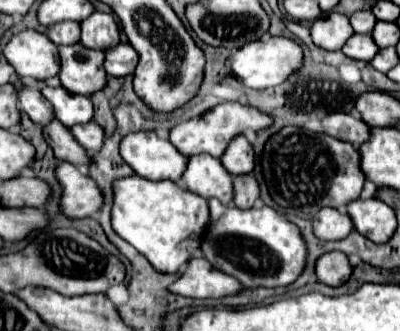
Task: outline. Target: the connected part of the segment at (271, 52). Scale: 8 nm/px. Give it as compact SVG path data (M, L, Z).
M267 34L265 38L261 38L257 42L249 42L249 44L241 46L227 60L227 68L231 70L231 74L237 80L241 80L247 88L255 88L255 90L265 90L265 88L283 84L301 66L303 66L303 48L291 38L271 36L271 34Z

